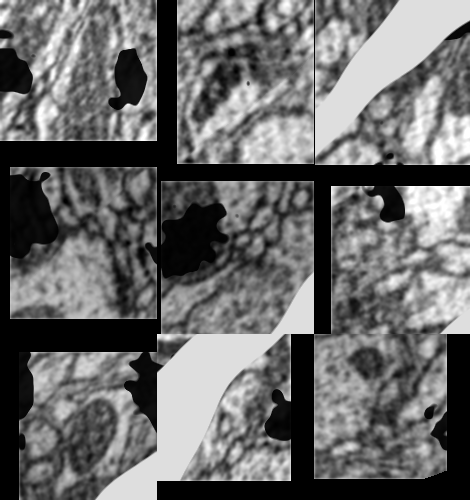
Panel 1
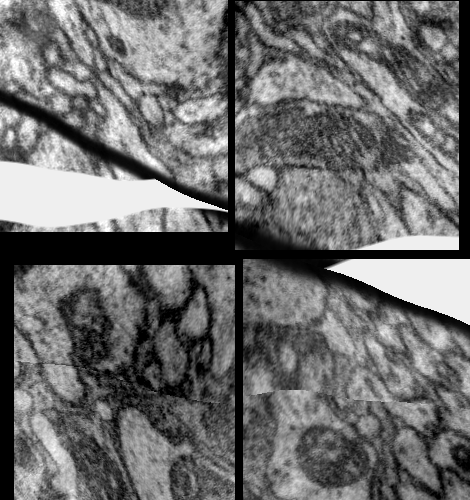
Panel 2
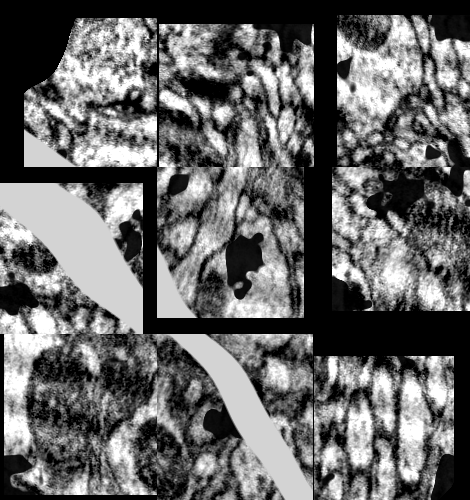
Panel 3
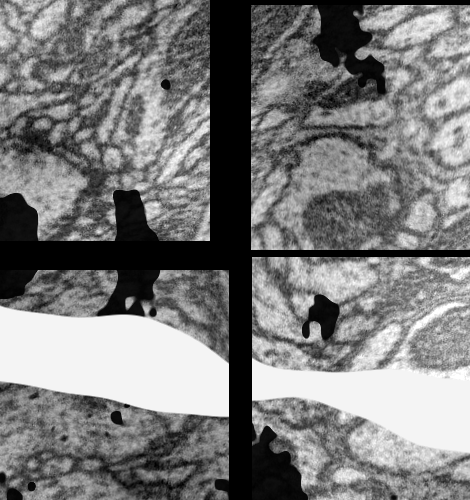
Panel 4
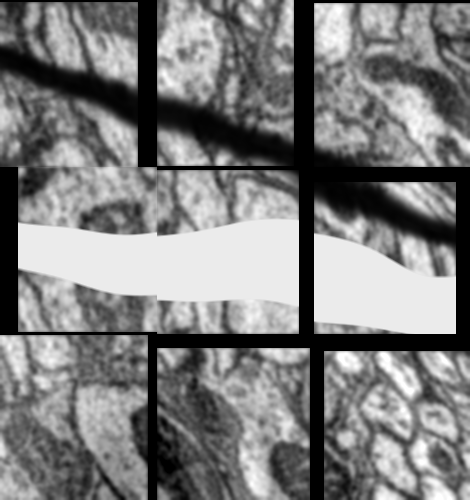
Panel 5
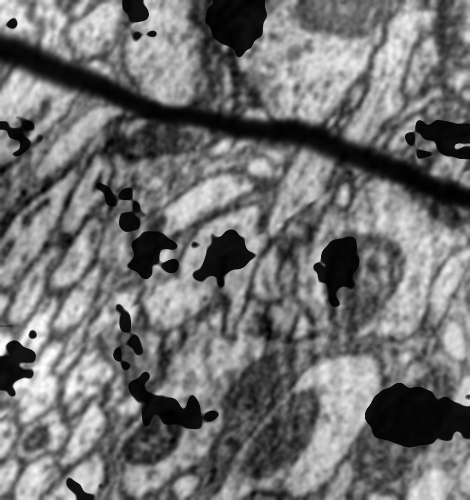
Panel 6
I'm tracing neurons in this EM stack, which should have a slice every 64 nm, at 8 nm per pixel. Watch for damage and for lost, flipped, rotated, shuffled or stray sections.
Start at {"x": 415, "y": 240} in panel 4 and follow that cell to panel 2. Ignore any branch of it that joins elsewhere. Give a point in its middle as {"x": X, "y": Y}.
{"x": 288, "y": 358}

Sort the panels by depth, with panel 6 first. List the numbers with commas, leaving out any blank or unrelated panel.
6, 5, 2, 3, 1, 4

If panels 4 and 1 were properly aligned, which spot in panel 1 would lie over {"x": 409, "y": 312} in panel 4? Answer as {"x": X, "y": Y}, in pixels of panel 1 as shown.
{"x": 437, "y": 64}

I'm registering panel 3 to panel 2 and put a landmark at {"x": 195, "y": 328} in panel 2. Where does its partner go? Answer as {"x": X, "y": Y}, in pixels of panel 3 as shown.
{"x": 182, "y": 238}

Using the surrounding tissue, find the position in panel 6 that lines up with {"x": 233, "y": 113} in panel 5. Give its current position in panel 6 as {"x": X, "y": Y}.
{"x": 217, "y": 105}

